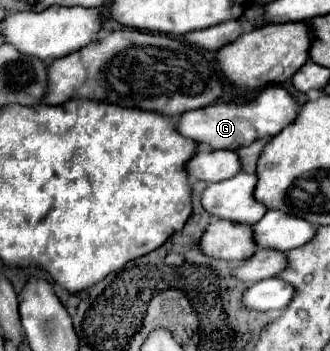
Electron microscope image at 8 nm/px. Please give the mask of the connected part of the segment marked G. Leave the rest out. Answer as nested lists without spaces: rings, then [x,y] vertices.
[[[270,85],[258,91],[250,101],[214,103],[214,105],[184,113],[178,121],[178,131],[184,137],[198,141],[200,145],[208,145],[210,149],[240,149],[240,147],[248,147],[260,137],[278,135],[284,127],[296,121],[298,113],[300,113],[298,101],[284,87]]]

